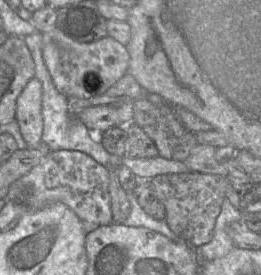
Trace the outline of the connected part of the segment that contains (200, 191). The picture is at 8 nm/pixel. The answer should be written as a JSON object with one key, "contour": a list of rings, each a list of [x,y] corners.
{"contour":[[[207,173],[158,175],[148,180],[154,195],[165,207],[165,221],[177,238],[192,248],[199,248],[213,238],[215,221],[220,214],[230,178]]]}

